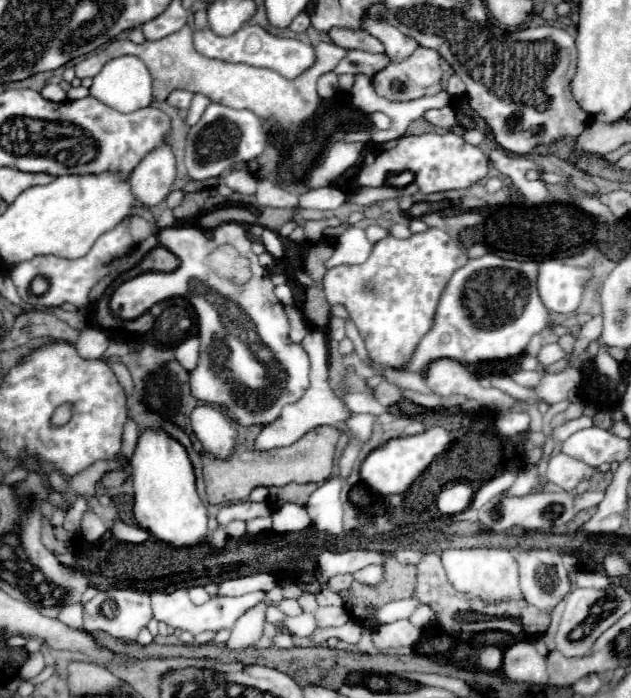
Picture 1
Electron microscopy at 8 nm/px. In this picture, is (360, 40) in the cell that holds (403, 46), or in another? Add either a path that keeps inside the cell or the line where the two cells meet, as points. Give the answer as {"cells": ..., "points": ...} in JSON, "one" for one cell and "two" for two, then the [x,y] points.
{"cells":"two","points":[[363,30],[366,30],[368,33],[370,33],[370,35],[373,35],[374,37],[376,37],[376,39],[379,39],[384,44],[385,54]]}

